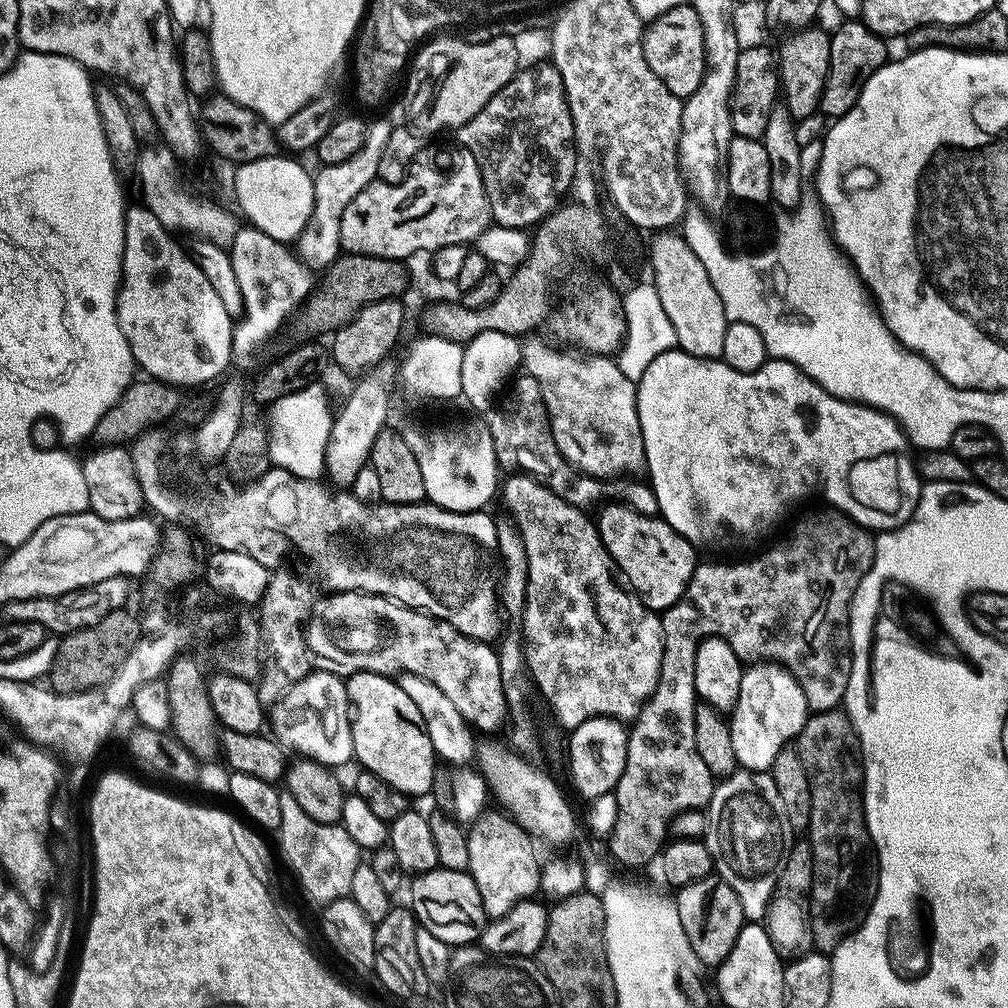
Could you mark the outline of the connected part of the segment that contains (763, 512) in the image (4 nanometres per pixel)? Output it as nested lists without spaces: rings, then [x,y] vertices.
[[[679,350],[663,352],[658,354],[658,358],[654,358],[654,362],[650,362],[650,366],[646,366],[646,374],[642,374],[642,378],[636,384],[636,405],[644,439],[646,476],[649,476],[647,479],[650,481],[651,490],[658,498],[659,515],[690,543],[693,540],[744,540],[744,536],[756,536],[756,528],[764,528],[768,520],[776,520],[776,512],[780,512],[780,508],[784,508],[784,504],[788,504],[792,496],[811,497],[818,484],[821,494],[832,503],[829,505],[835,511],[843,512],[852,520],[856,516],[872,516],[871,531],[876,534],[901,528],[906,521],[912,519],[912,512],[920,500],[922,479],[913,457],[908,457],[908,437],[900,429],[899,424],[885,412],[869,408],[867,404],[839,400],[821,384],[810,379],[803,370],[795,368],[789,360],[772,358],[753,372],[740,373],[731,369],[720,358],[707,360]]]

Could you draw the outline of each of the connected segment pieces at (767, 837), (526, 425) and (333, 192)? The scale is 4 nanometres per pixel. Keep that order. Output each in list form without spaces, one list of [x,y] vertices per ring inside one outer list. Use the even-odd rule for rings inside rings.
[[[737,770],[730,776],[723,777],[712,791],[712,800],[706,809],[708,830],[706,843],[712,855],[712,867],[715,875],[724,881],[738,894],[738,902],[742,902],[745,921],[763,921],[772,891],[776,885],[776,876],[786,862],[788,851],[794,843],[794,833],[786,818],[786,810],[782,810],[782,798],[778,798],[778,786],[774,786],[771,771],[750,772]]]
[[[520,374],[511,381],[507,392],[508,397],[500,408],[500,417],[497,418],[496,424],[494,423],[497,461],[503,467],[505,464],[506,467],[512,468],[508,470],[519,470],[521,473],[536,477],[551,492],[558,494],[558,498],[570,502],[570,506],[585,510],[592,510],[592,507],[595,509],[604,496],[605,481],[570,470],[568,461],[564,459],[554,442],[539,382],[533,376]]]
[[[372,120],[368,125],[368,137],[362,146],[362,150],[358,150],[358,154],[354,154],[354,158],[346,158],[346,162],[338,162],[337,164],[325,164],[312,177],[314,182],[314,210],[310,214],[310,222],[306,222],[306,226],[302,230],[302,234],[294,242],[294,252],[298,259],[311,270],[323,270],[336,261],[336,257],[341,255],[340,247],[340,231],[342,230],[342,214],[346,211],[346,206],[350,206],[350,202],[354,202],[354,198],[358,198],[358,194],[362,194],[362,190],[368,184],[378,177],[378,161],[382,158],[382,150],[386,147],[386,138],[390,138],[393,125],[387,124],[384,120]]]

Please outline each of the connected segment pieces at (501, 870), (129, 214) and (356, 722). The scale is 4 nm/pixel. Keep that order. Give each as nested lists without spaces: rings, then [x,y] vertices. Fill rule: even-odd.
[[[485,810],[467,829],[468,845],[470,846],[470,862],[468,875],[474,878],[478,892],[482,894],[482,906],[490,918],[505,916],[514,905],[523,900],[533,899],[541,891],[542,860],[536,857],[537,845],[511,816],[503,811]]]
[[[145,206],[138,208],[129,207],[124,213],[124,271],[122,273],[122,283],[120,293],[116,296],[116,317],[118,318],[118,326],[122,330],[122,334],[126,338],[126,342],[132,351],[132,357],[136,359],[139,371],[145,377],[160,380],[163,384],[171,384],[173,386],[185,386],[184,384],[204,384],[207,380],[212,380],[215,376],[220,376],[228,368],[228,363],[234,360],[232,347],[232,336],[234,321],[230,318],[230,314],[226,314],[226,309],[222,307],[218,294],[214,291],[214,286],[210,286],[210,281],[206,279],[206,274],[202,274],[195,262],[192,261],[191,255],[187,251],[180,249],[180,244],[175,235],[167,229],[163,228],[154,214]]]
[[[354,672],[347,677],[346,687],[348,690],[348,702],[350,705],[352,721],[352,754],[355,760],[355,763],[360,763],[359,767],[365,772],[373,772],[378,774],[378,778],[382,778],[386,782],[390,782],[390,786],[394,786],[398,790],[402,790],[410,798],[416,798],[416,796],[425,796],[427,797],[432,791],[432,783],[434,778],[438,775],[438,757],[434,746],[430,742],[430,734],[426,734],[426,726],[422,722],[422,714],[418,714],[418,706],[414,706],[414,701],[406,695],[402,690],[402,686],[398,686],[395,682],[395,679],[391,675],[381,674],[379,672]]]

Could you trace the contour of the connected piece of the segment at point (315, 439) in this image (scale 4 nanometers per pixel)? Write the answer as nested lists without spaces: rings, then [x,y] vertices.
[[[320,382],[307,384],[302,390],[290,394],[286,398],[278,398],[267,409],[268,424],[268,458],[276,468],[285,468],[290,474],[307,480],[320,480],[325,475],[324,455],[330,438],[330,430],[334,412],[328,409],[328,400],[324,397],[324,388]]]

